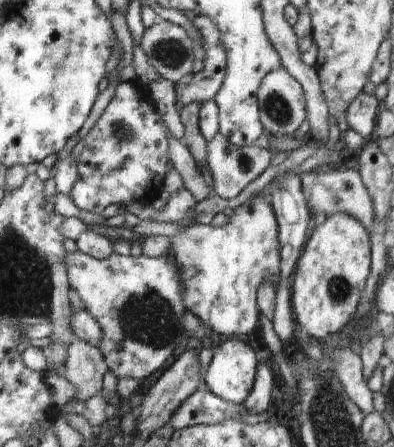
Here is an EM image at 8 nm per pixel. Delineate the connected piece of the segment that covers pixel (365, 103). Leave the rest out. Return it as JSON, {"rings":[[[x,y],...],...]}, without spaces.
{"rings":[[[362,91],[349,104],[346,120],[350,129],[355,130],[367,141],[375,138],[378,118],[378,102],[374,95]]]}

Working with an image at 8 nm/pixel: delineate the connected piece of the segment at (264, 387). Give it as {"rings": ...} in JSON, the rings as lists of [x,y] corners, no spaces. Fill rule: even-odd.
{"rings":[[[257,362],[257,373],[250,394],[244,400],[243,405],[248,414],[260,414],[266,412],[274,393],[272,368],[266,366],[266,362]]]}

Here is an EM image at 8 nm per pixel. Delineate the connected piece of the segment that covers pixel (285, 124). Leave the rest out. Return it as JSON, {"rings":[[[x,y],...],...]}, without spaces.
{"rings":[[[284,67],[269,72],[257,90],[258,108],[262,126],[274,137],[292,137],[307,114],[304,91],[300,83],[293,79]]]}

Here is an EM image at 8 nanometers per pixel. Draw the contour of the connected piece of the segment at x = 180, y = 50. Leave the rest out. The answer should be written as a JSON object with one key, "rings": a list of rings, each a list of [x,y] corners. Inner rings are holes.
{"rings":[[[157,19],[144,31],[139,45],[162,79],[175,83],[185,74],[194,74],[192,40],[181,26]]]}

